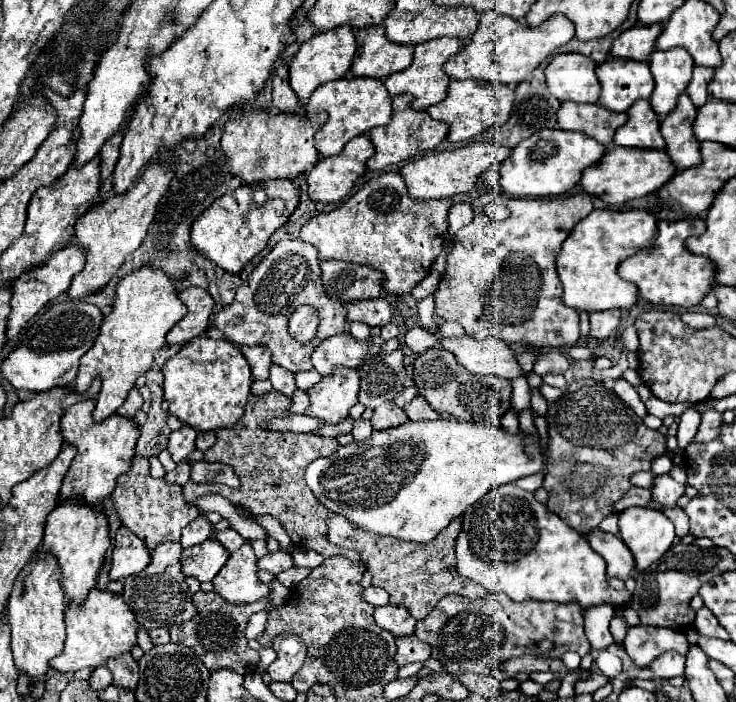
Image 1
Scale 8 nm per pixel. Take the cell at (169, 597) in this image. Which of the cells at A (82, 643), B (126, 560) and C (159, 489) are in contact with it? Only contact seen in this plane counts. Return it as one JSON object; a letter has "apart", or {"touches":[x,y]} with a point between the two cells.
{"A":{"touches":[130,610]},"B":{"touches":[142,569]},"C":{"touches":[165,541]}}

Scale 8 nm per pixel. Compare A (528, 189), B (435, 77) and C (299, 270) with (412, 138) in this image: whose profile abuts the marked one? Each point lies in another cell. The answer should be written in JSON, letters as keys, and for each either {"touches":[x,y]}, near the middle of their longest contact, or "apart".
{"A":"apart","B":{"touches":[411,102]},"C":"apart"}

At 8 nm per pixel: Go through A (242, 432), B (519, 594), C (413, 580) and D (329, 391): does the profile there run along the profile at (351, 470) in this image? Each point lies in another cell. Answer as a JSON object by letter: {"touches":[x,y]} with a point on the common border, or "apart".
{"A":{"touches":[324,505]},"B":{"touches":[485,494]},"C":{"touches":[390,535]},"D":"apart"}

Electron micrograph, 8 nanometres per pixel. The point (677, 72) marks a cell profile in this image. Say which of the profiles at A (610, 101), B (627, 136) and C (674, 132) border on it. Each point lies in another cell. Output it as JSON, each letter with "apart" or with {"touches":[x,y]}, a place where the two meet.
{"A":{"touches":[653,79]},"B":{"touches":[654,110]},"C":{"touches":[676,105]}}

